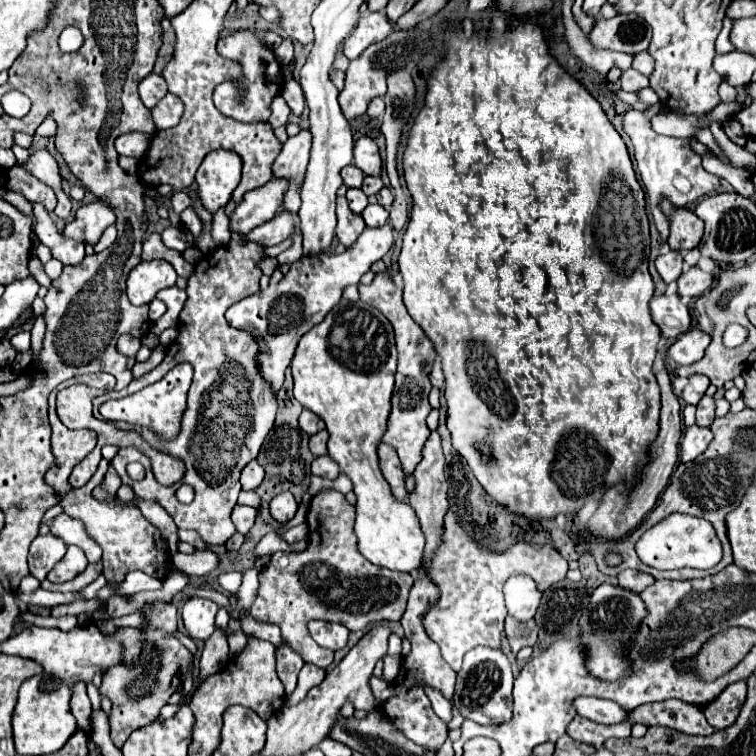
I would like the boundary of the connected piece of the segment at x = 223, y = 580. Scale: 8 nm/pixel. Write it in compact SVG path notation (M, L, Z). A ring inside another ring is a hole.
M234 571L234 573L220 573L218 575L220 589L226 591L226 593L230 593L230 595L238 591L240 583L242 583L242 573L238 573L238 571Z

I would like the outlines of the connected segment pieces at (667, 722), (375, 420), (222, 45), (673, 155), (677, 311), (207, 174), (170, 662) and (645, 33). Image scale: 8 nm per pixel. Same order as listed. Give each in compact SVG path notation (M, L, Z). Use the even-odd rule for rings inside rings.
M668 699L666 703L648 703L646 707L638 707L630 711L634 719L644 725L662 725L688 735L712 735L714 727L706 723L700 707L690 707L690 703L678 703L676 699Z
M340 299L340 303L324 317L322 323L318 323L316 327L312 327L308 333L302 335L298 347L296 347L296 353L294 353L294 359L292 359L292 377L294 377L294 397L310 411L314 411L318 417L324 419L326 423L326 429L330 433L330 441L328 441L328 453L330 457L340 465L340 471L346 473L352 483L354 483L354 493L358 495L358 503L356 503L356 525L354 525L354 531L358 535L358 549L360 553L374 565L378 567L386 567L386 569L392 569L392 571L404 571L404 573L412 573L412 571L420 571L424 567L424 533L420 529L420 521L414 513L414 509L408 505L408 503L400 503L392 491L390 491L390 485L386 483L386 479L382 477L380 473L380 467L378 467L378 453L376 453L376 447L386 431L386 415L390 415L390 395L392 395L392 389L394 389L394 373L396 373L396 363L398 363L398 351L396 351L396 341L394 341L394 329L392 329L392 323L372 305L366 305L362 301L346 301L346 299Z
M239 29L218 41L218 53L222 57L232 59L232 61L240 61L242 71L244 71L244 83L246 83L246 99L242 103L236 103L236 85L234 83L222 83L222 85L218 85L214 89L214 105L216 105L216 109L222 115L232 117L236 121L246 121L246 123L248 121L268 121L268 117L270 117L270 103L278 95L278 85L282 85L280 63L274 59L272 49L266 43L262 43L250 30ZM274 63L276 63L276 69L268 69Z
M628 111L624 115L622 125L624 125L626 133L630 135L630 139L634 143L634 149L636 149L638 171L640 171L642 183L644 183L644 187L648 191L648 201L650 201L650 207L652 207L656 227L658 227L658 231L662 235L662 239L666 239L668 233L670 233L670 219L660 209L660 201L668 199L674 207L684 207L686 203L696 201L696 199L716 191L720 187L720 179L716 175L710 175L708 171L704 171L704 167L700 163L700 155L694 153L692 147L690 147L690 139L658 135L650 127L650 119L644 117L644 113Z
M660 295L650 303L652 319L658 325L662 337L676 339L678 335L690 329L692 317L688 307L680 301L678 295Z
M212 151L202 161L196 173L198 197L206 211L216 213L232 197L232 191L240 183L242 161L232 151Z
M156 601L156 603L144 603L140 613L144 615L144 623L138 627L142 631L142 653L136 659L136 665L132 667L120 661L118 665L106 671L100 685L100 695L112 701L112 711L108 719L110 719L110 737L116 747L122 747L132 731L146 727L158 719L160 709L174 693L174 687L176 693L182 691L182 685L192 667L192 653L176 637L178 631L176 607L172 603Z
M634 13L616 15L614 19L604 19L596 15L596 25L590 39L600 49L612 49L622 53L642 53L648 49L652 31L650 25Z

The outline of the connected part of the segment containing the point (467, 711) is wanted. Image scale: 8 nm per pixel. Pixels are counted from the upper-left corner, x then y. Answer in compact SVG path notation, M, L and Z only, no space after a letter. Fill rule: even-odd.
M476 647L466 653L462 671L458 673L454 705L462 713L464 719L482 723L482 725L498 725L506 723L512 715L512 669L510 661L502 651L494 651L490 647Z

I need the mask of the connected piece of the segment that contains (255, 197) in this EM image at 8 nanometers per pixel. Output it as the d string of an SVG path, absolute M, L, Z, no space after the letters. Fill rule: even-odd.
M272 179L266 187L246 193L230 217L230 231L248 235L254 227L270 221L282 205L282 191L286 191L286 183Z

